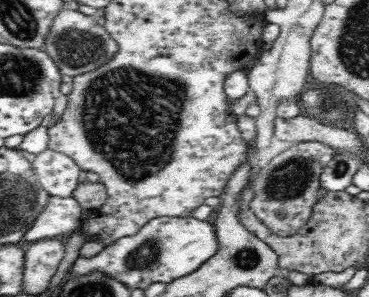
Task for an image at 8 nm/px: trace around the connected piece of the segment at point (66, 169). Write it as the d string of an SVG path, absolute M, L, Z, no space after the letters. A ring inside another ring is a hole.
M47 149L38 153L32 168L41 187L55 197L71 197L79 183L81 168L68 155Z

